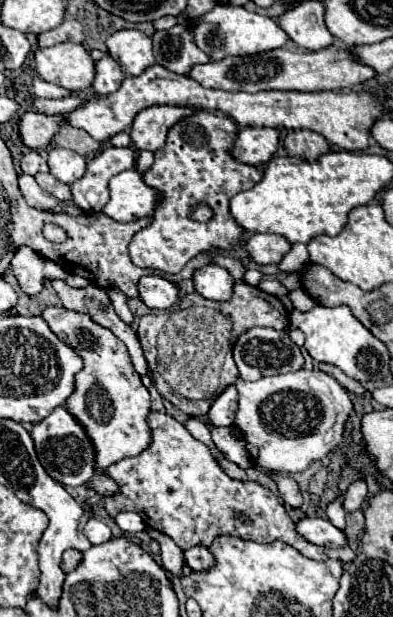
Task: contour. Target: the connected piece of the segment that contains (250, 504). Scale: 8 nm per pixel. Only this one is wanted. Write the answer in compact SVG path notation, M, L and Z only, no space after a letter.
M152 411L148 415L148 425L152 429L150 447L106 469L106 475L118 483L118 493L102 497L110 517L116 517L120 511L134 511L148 527L172 537L180 549L190 549L194 545L210 547L216 537L232 535L254 543L282 541L314 561L338 559L348 565L356 557L350 547L330 549L308 543L296 531L296 523L272 491L256 481L228 477L210 455L208 447L194 439L172 415Z

